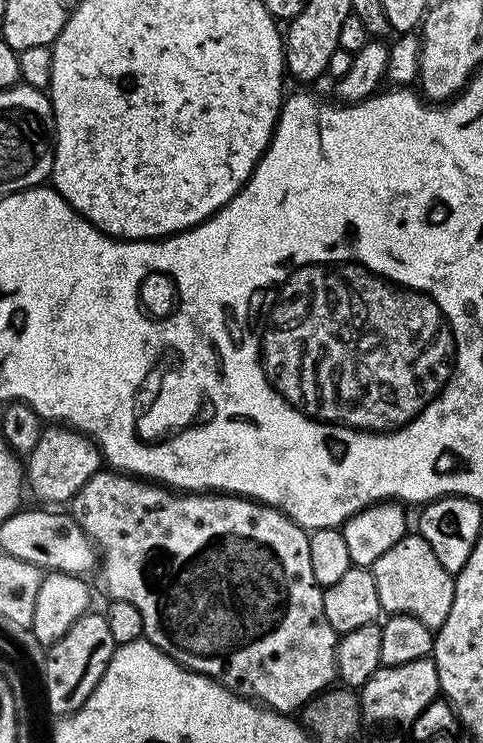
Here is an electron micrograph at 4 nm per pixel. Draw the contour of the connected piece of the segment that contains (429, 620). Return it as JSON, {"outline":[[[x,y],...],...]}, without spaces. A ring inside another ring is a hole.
{"outline":[[[406,534],[378,562],[371,566],[374,582],[378,585],[378,602],[381,613],[393,616],[413,616],[422,622],[422,626],[433,630],[446,622],[446,614],[450,614],[450,606],[454,606],[453,573],[438,562],[434,550],[430,550],[430,542],[418,534]]]}

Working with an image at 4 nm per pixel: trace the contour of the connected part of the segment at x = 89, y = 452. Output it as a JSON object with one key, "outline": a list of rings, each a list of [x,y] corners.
{"outline":[[[48,426],[41,431],[38,438],[38,446],[34,446],[34,450],[27,453],[26,456],[26,488],[37,505],[40,506],[64,506],[71,501],[72,497],[78,494],[78,490],[82,490],[82,486],[86,486],[86,482],[90,482],[90,478],[95,472],[101,471],[102,457],[100,449],[92,443],[88,437],[80,432],[75,432],[67,426]]]}

